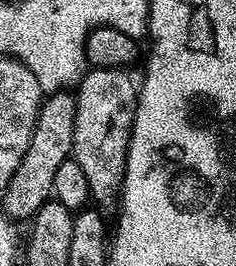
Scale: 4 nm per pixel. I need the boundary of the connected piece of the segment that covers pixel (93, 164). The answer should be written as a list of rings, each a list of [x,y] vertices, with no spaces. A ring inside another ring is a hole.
[[[95,67],[83,74],[76,87],[72,158],[84,172],[91,200],[106,213],[113,212],[120,203],[130,134],[134,128],[139,84],[130,73],[120,67]]]

